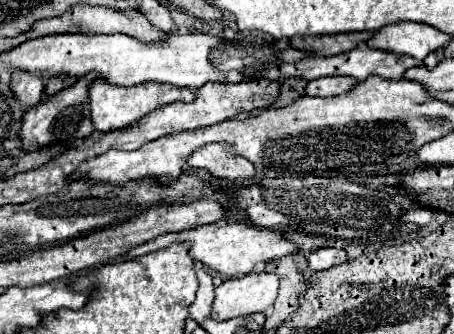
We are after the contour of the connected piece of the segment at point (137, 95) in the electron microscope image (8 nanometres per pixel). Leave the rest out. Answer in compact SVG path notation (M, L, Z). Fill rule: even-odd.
M96 79L90 87L90 109L92 109L92 123L98 131L112 131L122 129L126 125L132 125L152 109L156 109L160 103L168 105L174 101L192 101L196 93L192 89L172 87L170 83L142 83L140 87L110 87L108 83L100 83Z

